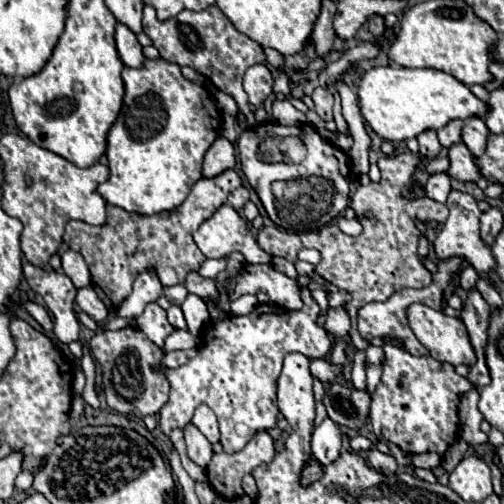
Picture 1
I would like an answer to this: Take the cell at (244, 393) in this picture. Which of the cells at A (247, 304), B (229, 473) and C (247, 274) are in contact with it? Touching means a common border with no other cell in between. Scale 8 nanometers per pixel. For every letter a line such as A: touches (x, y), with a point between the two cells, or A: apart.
A: touches (244, 315)
B: touches (246, 444)
C: touches (288, 308)

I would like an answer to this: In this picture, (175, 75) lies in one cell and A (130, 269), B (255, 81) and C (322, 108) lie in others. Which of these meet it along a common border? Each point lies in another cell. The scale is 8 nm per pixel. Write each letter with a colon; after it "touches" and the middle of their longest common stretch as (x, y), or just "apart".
A: touches (156, 212)
B: apart
C: apart

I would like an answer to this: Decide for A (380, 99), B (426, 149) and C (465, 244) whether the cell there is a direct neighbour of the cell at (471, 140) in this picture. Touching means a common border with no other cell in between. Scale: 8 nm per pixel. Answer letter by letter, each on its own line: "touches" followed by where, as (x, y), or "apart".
A: touches (472, 116)
B: apart
C: apart

